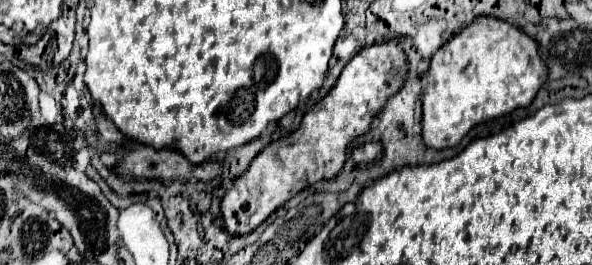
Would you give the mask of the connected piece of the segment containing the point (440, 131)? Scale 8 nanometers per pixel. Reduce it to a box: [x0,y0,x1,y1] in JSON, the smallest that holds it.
[421,16,545,150]

